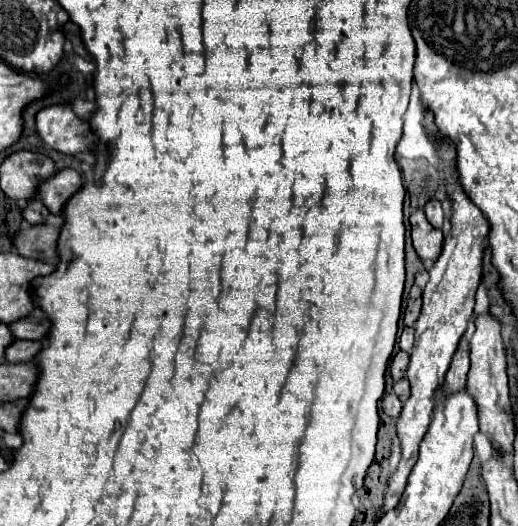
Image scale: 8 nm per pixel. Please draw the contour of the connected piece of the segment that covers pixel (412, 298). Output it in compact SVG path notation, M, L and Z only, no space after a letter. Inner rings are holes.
M413 285L411 291L409 291L409 297L407 297L407 307L405 307L405 313L403 313L403 323L407 327L413 327L413 323L417 321L419 311L421 311L421 289L417 285Z

